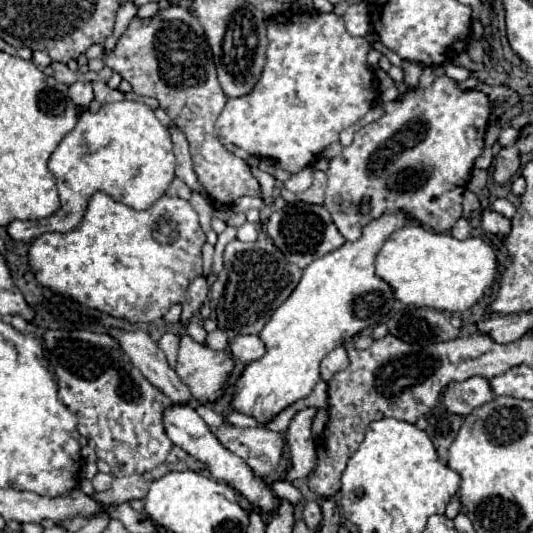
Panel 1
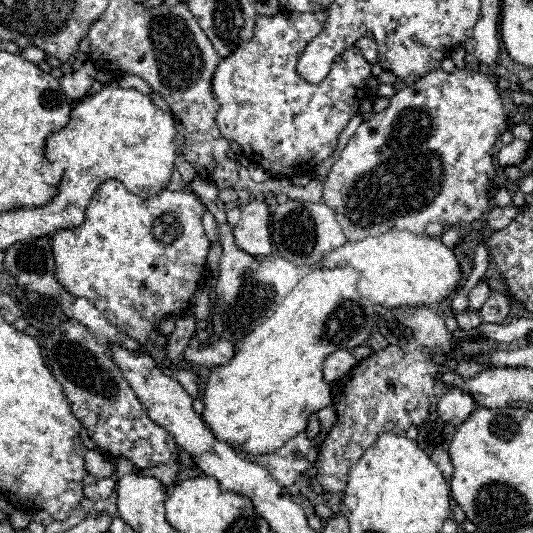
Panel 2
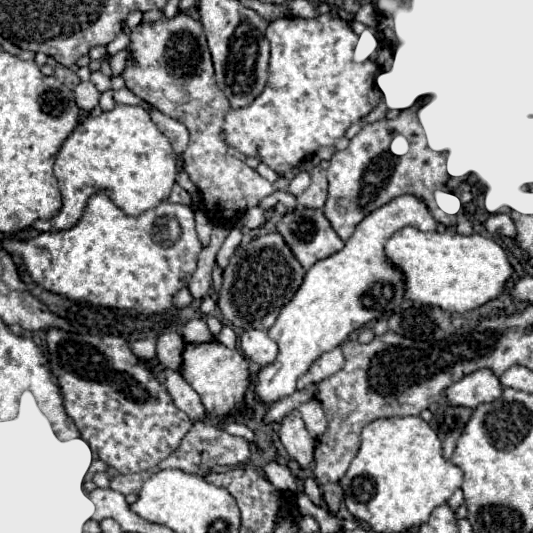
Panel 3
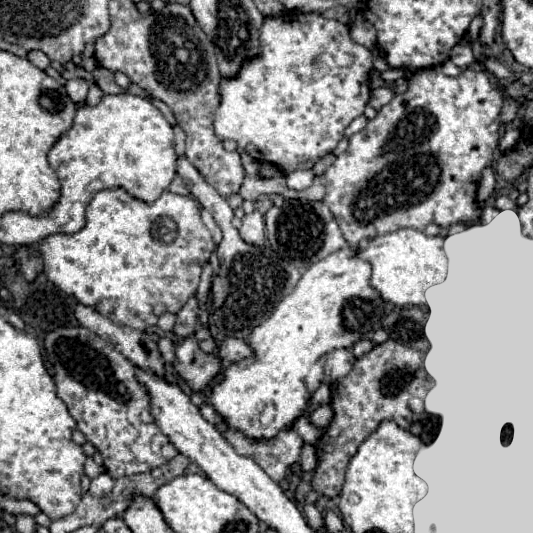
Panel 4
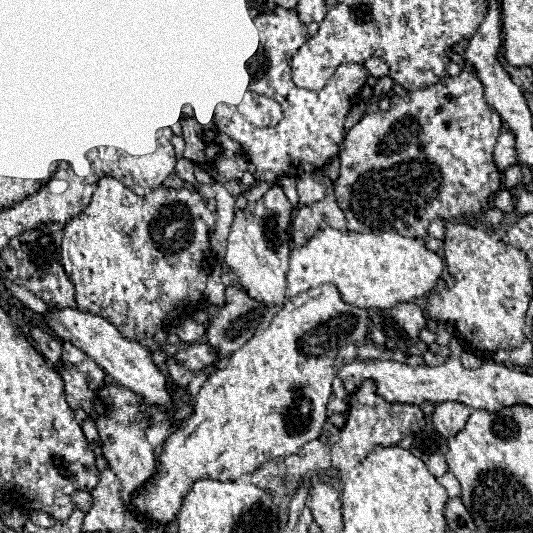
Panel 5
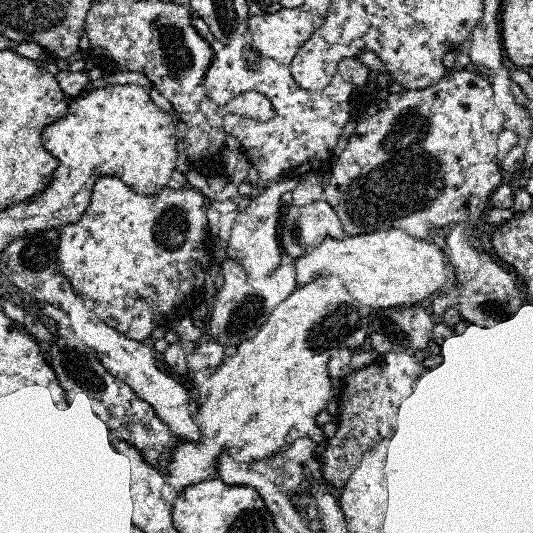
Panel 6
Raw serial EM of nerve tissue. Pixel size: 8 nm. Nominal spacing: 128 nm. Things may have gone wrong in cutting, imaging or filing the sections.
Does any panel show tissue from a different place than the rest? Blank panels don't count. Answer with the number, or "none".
none

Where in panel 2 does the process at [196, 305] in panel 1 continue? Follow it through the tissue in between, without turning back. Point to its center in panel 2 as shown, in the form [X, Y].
[186, 325]

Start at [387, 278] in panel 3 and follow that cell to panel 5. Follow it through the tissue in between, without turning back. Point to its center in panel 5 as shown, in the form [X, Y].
[238, 423]

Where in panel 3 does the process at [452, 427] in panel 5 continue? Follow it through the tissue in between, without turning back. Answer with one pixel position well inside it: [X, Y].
[480, 388]

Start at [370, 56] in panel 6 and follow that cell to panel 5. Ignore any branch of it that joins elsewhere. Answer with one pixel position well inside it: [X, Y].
[376, 67]

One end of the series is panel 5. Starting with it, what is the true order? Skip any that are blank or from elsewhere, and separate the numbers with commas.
5, 6, 2, 4, 1, 3

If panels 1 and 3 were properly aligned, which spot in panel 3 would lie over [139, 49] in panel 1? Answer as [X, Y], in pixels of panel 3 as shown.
[139, 49]

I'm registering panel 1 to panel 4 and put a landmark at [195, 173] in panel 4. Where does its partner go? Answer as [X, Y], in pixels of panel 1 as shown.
[195, 173]

